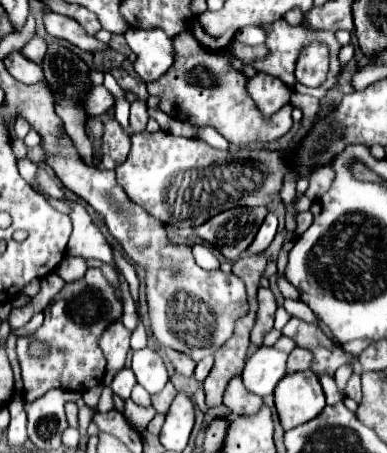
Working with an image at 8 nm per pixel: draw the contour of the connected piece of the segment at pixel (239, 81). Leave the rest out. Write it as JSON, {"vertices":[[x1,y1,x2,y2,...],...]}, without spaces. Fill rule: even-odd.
{"vertices":[[188,29,174,37,174,49,176,59,172,67,160,79,148,83,148,95,158,97,158,109,162,109,174,119,180,119,196,127,214,127,236,147,274,141,290,131,290,113,294,107,286,105,276,113,276,117,266,121,246,93,248,79,240,71,232,69,226,57,202,49]]}

